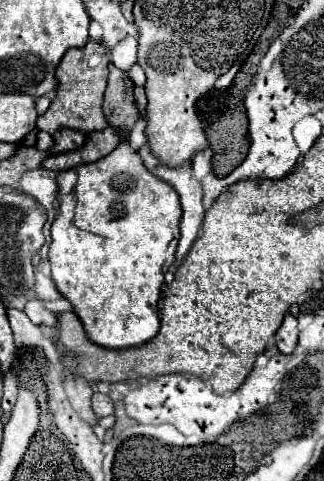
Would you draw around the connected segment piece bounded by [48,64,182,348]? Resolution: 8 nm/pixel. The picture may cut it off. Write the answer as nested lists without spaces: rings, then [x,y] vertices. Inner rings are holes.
[[[110,64],[110,78],[102,108],[108,126],[116,128],[122,134],[122,142],[106,158],[94,164],[82,164],[64,170],[56,176],[58,216],[52,224],[52,244],[48,258],[56,288],[64,298],[72,302],[76,316],[82,320],[86,328],[88,338],[98,346],[128,348],[148,342],[150,338],[156,336],[160,328],[156,310],[164,274],[174,262],[174,252],[180,236],[182,206],[174,188],[170,188],[170,184],[150,174],[142,164],[138,150],[134,150],[126,140],[142,116],[134,98],[132,80],[124,70],[116,68],[114,64]]]

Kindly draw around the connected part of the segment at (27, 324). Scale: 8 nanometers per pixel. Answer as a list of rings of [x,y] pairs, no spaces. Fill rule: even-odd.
[[[8,307],[6,312],[17,348],[41,347],[49,362],[54,360],[58,364],[58,368],[63,368],[60,355],[53,341],[45,337],[39,327],[34,325],[23,311]]]

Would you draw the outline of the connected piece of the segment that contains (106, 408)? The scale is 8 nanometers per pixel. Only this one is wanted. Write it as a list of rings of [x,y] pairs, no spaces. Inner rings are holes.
[[[94,394],[92,396],[92,410],[98,418],[102,418],[102,416],[108,416],[114,412],[114,404],[112,404],[110,396],[106,396],[106,394]]]

